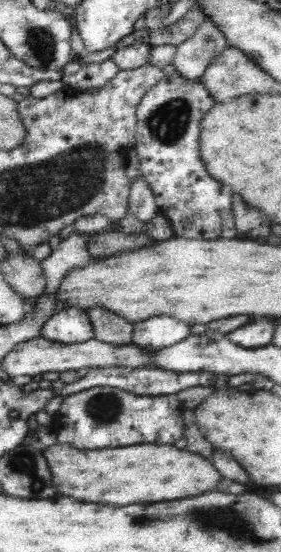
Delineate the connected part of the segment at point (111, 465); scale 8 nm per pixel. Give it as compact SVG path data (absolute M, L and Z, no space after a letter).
M56 443L43 452L52 470L52 482L57 495L87 503L124 506L138 502L176 500L216 490L218 482L222 480L220 472L208 460L204 460L204 456L160 443L92 450L78 450L69 444Z

